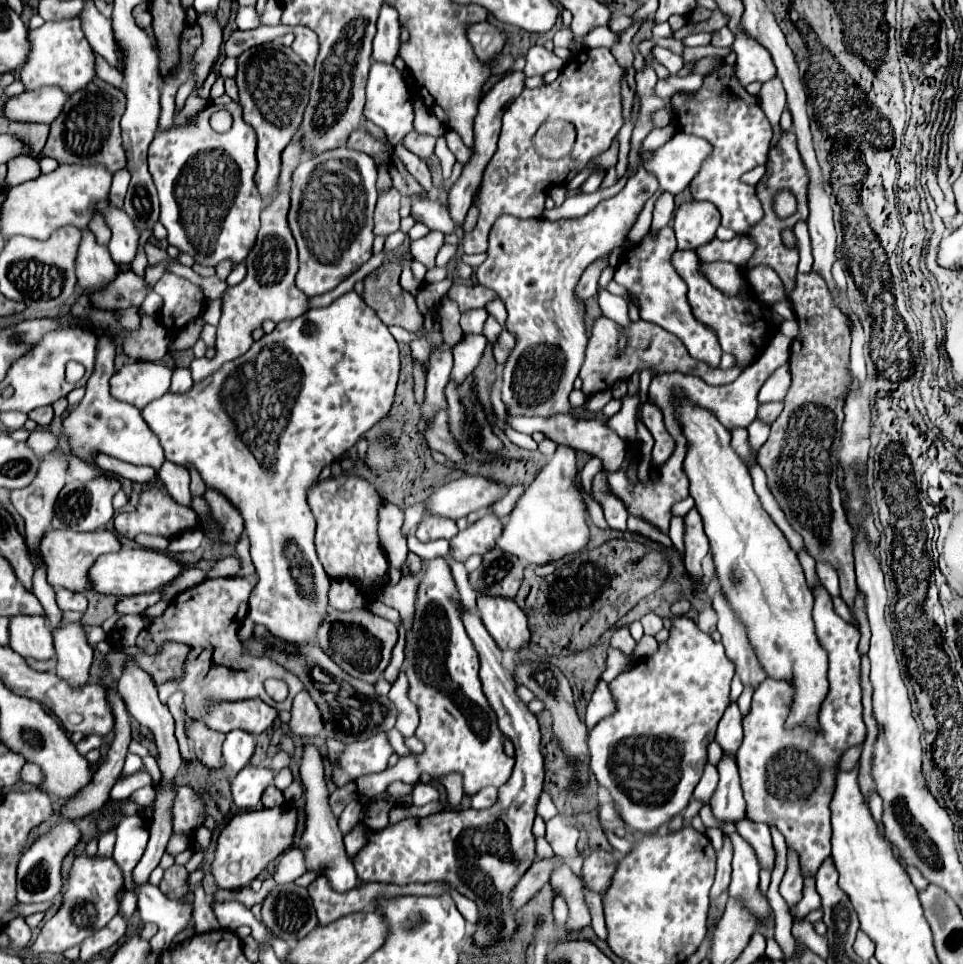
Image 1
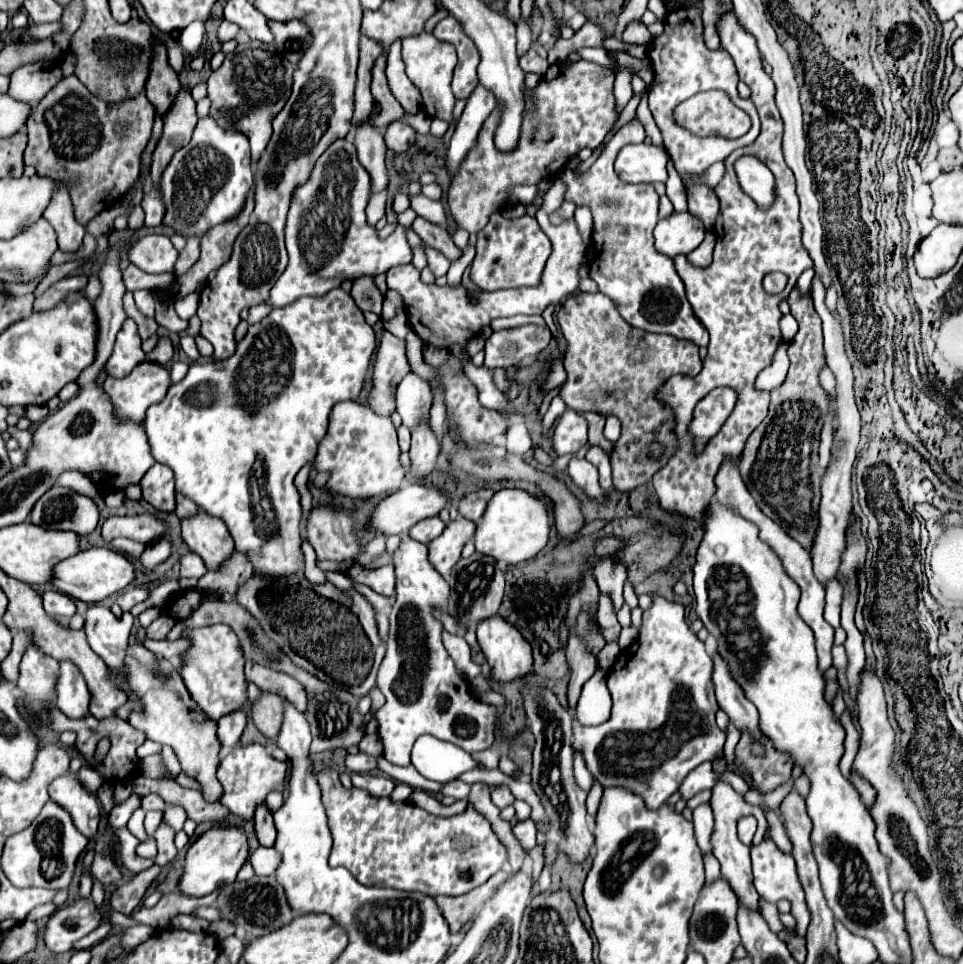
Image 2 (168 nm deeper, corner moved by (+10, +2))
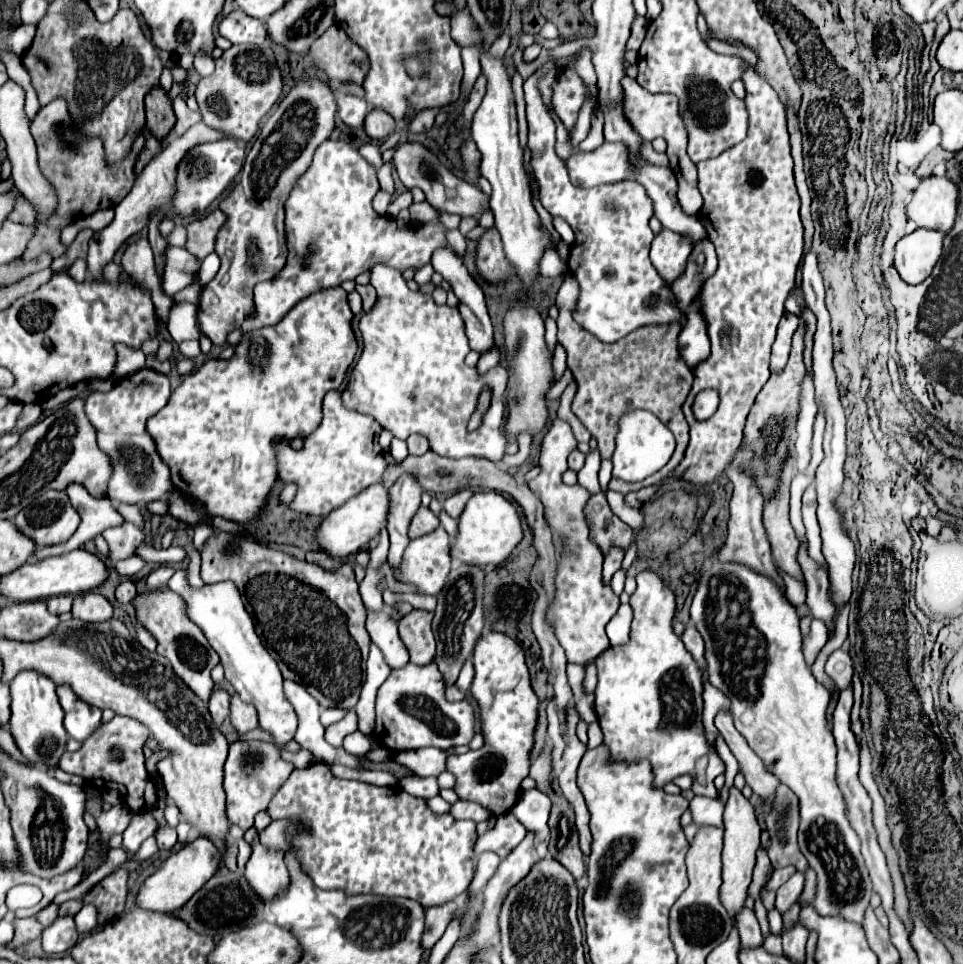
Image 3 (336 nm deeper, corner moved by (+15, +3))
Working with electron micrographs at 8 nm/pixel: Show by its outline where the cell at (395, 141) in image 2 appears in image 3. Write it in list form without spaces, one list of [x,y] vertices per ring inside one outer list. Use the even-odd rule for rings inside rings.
[[[372,110],[368,114],[368,118],[364,120],[364,132],[372,138],[372,140],[384,140],[388,138],[396,128],[396,120],[384,112],[384,110]]]

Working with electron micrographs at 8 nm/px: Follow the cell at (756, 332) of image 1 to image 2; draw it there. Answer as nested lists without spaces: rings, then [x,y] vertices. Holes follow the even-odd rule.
[[[735,13],[723,15],[719,21],[719,35],[721,35],[721,47],[733,57],[739,79],[749,85],[751,89],[751,101],[759,111],[761,117],[761,133],[759,137],[749,145],[733,151],[723,163],[725,163],[725,175],[715,187],[715,195],[721,203],[717,223],[721,229],[717,231],[717,245],[715,245],[715,259],[713,265],[707,269],[693,267],[685,257],[675,257],[677,273],[681,275],[687,299],[697,315],[697,319],[705,325],[709,331],[709,345],[707,345],[707,357],[703,359],[703,369],[697,377],[671,377],[661,389],[659,397],[671,405],[677,417],[675,433],[679,437],[679,449],[675,457],[669,459],[669,463],[655,473],[653,487],[659,497],[659,503],[667,511],[677,511],[683,517],[695,517],[701,513],[715,495],[715,475],[717,467],[725,463],[725,459],[739,459],[745,447],[747,437],[759,427],[759,423],[767,415],[769,407],[769,393],[755,389],[755,379],[761,369],[765,369],[777,345],[781,343],[779,333],[779,303],[787,299],[791,293],[797,277],[813,267],[813,261],[809,259],[809,253],[801,245],[801,223],[799,223],[799,199],[795,195],[795,179],[793,171],[789,171],[783,151],[781,151],[781,139],[783,139],[783,123],[781,115],[775,105],[775,91],[771,77],[763,71],[761,65],[761,53],[757,49],[757,43],[753,37],[743,31],[737,23]],[[743,155],[755,155],[761,159],[771,173],[775,175],[775,201],[769,209],[761,209],[751,197],[743,193],[739,187],[739,181],[733,171],[733,163]],[[771,271],[783,271],[789,275],[789,283],[783,293],[769,295],[765,293],[761,281]],[[715,387],[731,387],[737,391],[737,403],[729,415],[729,421],[723,423],[721,433],[717,433],[709,443],[703,447],[701,453],[695,453],[693,449],[693,435],[689,433],[689,423],[693,419],[693,407],[699,399],[703,399],[711,389]]]

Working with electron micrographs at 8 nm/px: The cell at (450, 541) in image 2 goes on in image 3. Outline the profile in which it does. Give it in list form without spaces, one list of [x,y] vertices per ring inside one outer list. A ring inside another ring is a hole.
[[[440,526],[428,536],[420,536],[408,544],[404,552],[404,570],[400,578],[418,586],[420,594],[436,596],[450,572],[450,536]]]

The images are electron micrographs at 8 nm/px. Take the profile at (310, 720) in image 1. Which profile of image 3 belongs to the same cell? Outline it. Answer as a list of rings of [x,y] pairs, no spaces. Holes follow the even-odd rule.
[[[238,694],[232,696],[230,702],[230,722],[238,732],[250,732],[258,728],[258,714],[252,704],[246,704],[240,700]]]

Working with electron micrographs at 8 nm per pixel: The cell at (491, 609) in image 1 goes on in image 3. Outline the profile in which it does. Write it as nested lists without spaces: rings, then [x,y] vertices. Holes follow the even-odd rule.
[[[484,632],[474,648],[476,676],[470,686],[472,698],[478,700],[482,716],[482,736],[486,744],[480,750],[466,752],[464,756],[448,756],[448,772],[456,776],[456,794],[462,800],[478,802],[494,816],[500,816],[518,802],[520,782],[528,776],[530,748],[534,744],[532,732],[536,726],[538,696],[530,684],[530,672],[524,660],[522,646],[502,634]]]

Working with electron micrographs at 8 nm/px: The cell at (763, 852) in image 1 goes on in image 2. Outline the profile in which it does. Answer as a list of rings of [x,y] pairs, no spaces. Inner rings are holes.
[[[771,839],[761,841],[761,845],[751,845],[751,863],[753,863],[753,873],[755,873],[755,889],[759,897],[783,897],[791,903],[791,915],[795,917],[795,933],[799,937],[805,937],[807,927],[809,927],[809,909],[805,903],[805,893],[801,887],[801,881],[797,877],[797,867],[791,855],[785,855]]]

